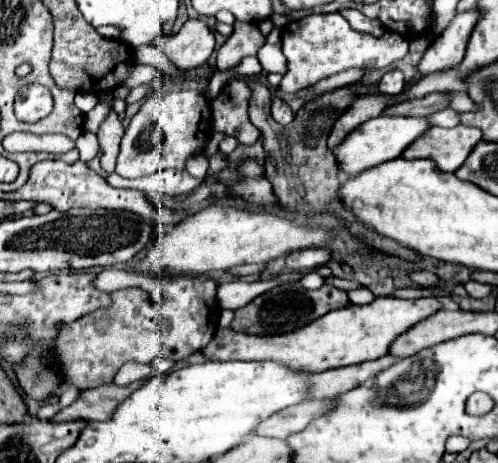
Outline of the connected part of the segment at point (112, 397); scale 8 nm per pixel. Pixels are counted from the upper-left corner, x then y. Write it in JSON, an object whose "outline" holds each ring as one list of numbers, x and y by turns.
{"outline":[[144,380,132,382,128,386,116,386,116,384,104,384,100,388,84,390,82,396,70,404,68,408,62,408,52,422,72,422,72,420,108,420,114,412,114,408,128,398]]}

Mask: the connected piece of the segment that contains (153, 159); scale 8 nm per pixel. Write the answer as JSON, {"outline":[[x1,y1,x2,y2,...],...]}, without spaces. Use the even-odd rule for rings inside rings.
{"outline":[[156,84,154,92,144,100,126,128,120,144,116,174,120,174,122,178,140,178,166,168,182,170,184,162,192,154,196,154,210,136,210,126,202,126,202,122,210,122,210,112,206,110,208,106,208,100,198,90,184,90,178,86,166,88,164,84],[152,124,162,130,162,138,152,140]]}

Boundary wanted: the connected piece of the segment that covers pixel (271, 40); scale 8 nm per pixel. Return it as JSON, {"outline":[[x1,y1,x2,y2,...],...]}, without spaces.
{"outline":[[274,28,266,36,266,42,258,52,258,60,260,60,260,64,262,64,262,68,266,72,278,72,278,74,288,72,286,60,284,60,282,48,280,48,280,30,278,28]]}

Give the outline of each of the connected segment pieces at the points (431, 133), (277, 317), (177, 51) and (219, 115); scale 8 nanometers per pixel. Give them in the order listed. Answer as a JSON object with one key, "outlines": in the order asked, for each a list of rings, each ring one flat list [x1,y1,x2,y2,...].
{"outlines":[[[456,126,456,128,428,128,420,140,404,150,404,158,430,158,442,172,456,172,472,148,480,142,482,132,478,128]],[[298,282,296,284,282,284,258,298,254,298,252,302,248,302,246,306,234,310,234,320,232,320,232,330,236,332,248,332,248,334,284,334,284,332,292,332,296,328,302,328,304,324,314,322,316,318,324,316,330,310,336,308,346,308,350,306,348,294,332,288,332,286,322,286,318,290,306,290,302,288]],[[188,19,178,34,156,40,156,46,180,70,190,70,205,64,215,49,215,43,214,33,200,19]],[[232,76,232,78,228,78,226,86,220,90,218,98,212,100,212,128,216,132,222,132,226,136,236,138,240,144,254,144,260,138,260,130,248,118,248,108,246,108,248,106,248,94,250,94,248,84,242,78]]]}

